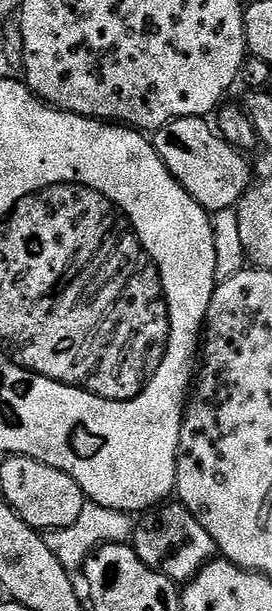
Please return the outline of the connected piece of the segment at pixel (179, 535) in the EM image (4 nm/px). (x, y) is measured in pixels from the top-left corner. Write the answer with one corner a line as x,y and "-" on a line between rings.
169,502
144,513
136,521
131,543
139,558
143,558
143,562
151,566
151,570
174,582
195,579
199,570
203,570
203,566
207,566
218,555
211,534
207,534
207,530
199,526
199,518
195,518
195,514
191,514
191,510
184,508
180,502

